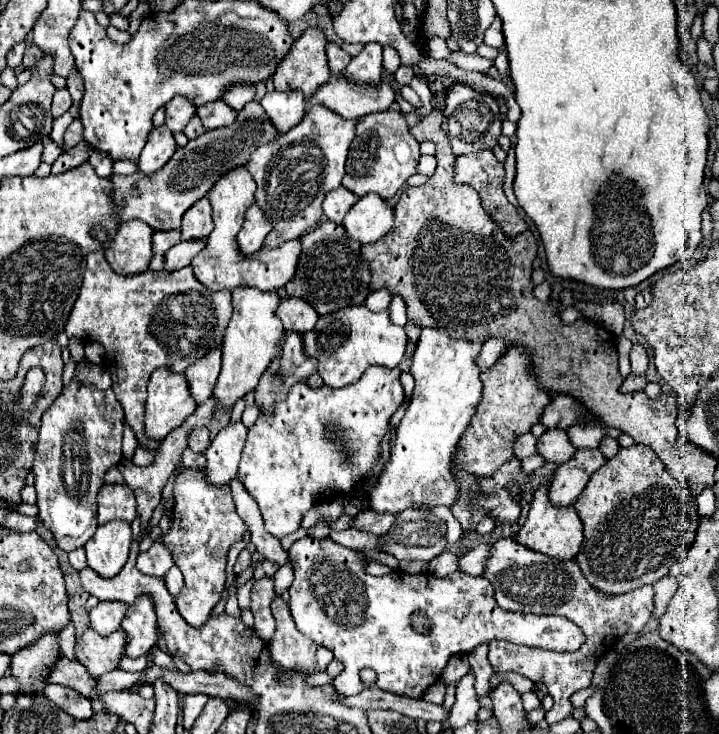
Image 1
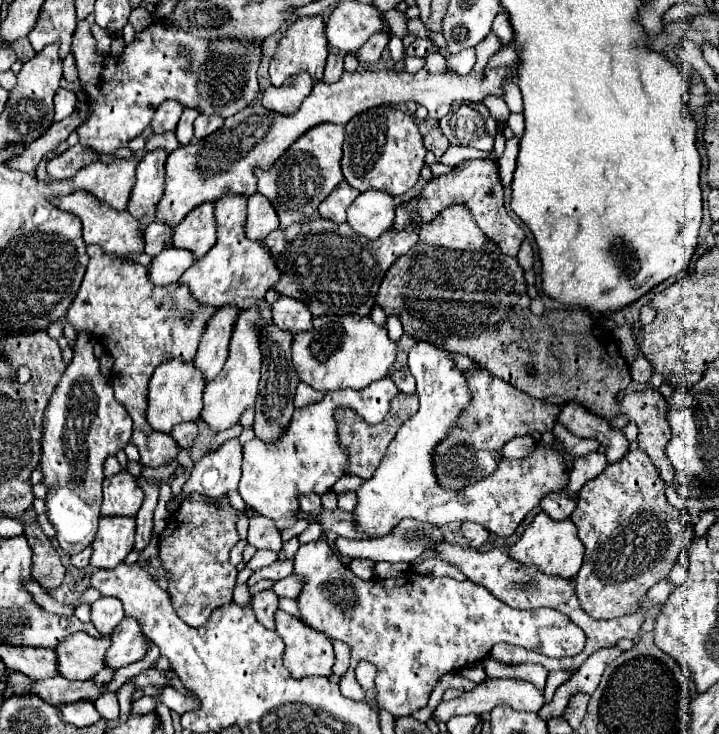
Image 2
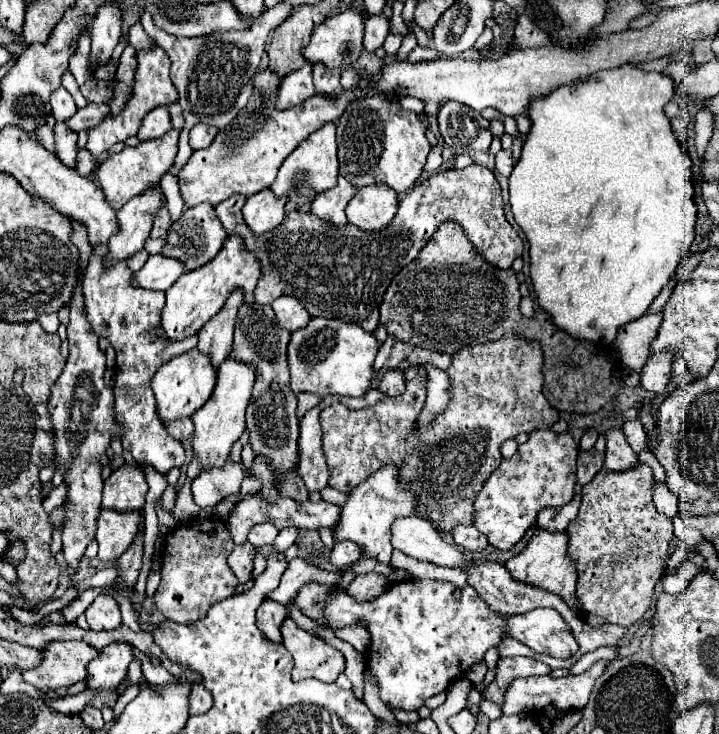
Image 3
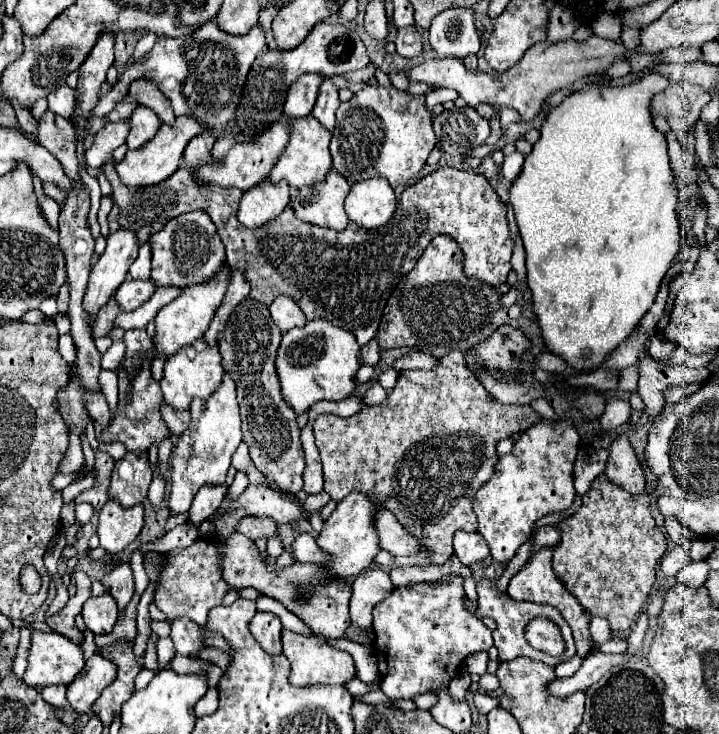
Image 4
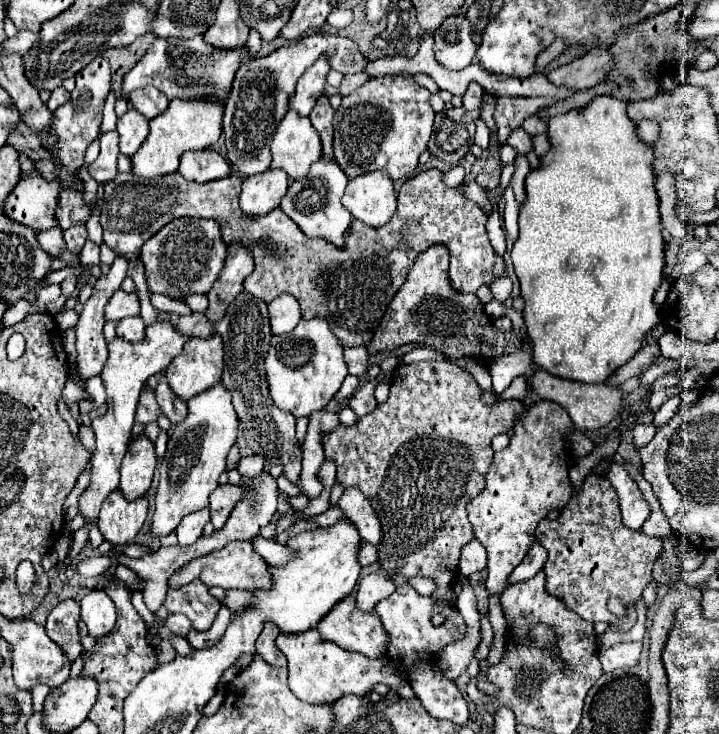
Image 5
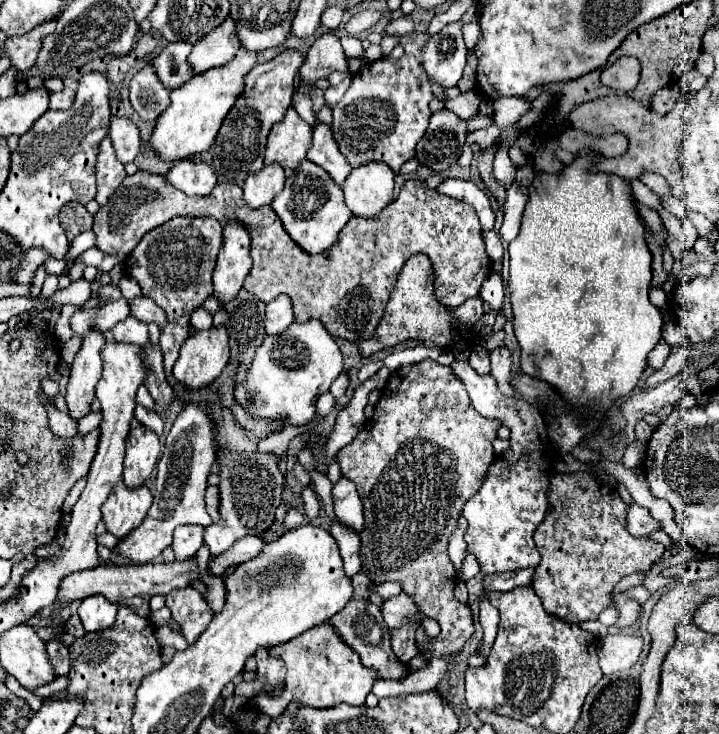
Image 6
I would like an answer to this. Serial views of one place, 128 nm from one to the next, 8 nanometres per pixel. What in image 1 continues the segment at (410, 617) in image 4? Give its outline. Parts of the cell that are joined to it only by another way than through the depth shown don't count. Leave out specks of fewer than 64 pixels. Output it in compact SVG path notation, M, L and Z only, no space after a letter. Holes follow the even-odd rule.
M300 538L290 546L290 560L294 568L294 582L290 586L290 612L296 622L296 628L312 638L316 644L326 646L332 650L334 658L344 664L344 670L332 680L336 692L354 696L364 690L364 682L360 678L360 670L372 668L376 672L376 686L380 690L420 698L422 692L432 686L450 656L454 654L468 654L478 644L490 640L508 640L514 644L538 646L546 650L578 650L584 642L582 630L568 622L562 616L536 616L536 614L522 614L522 612L506 612L502 610L492 592L492 584L486 578L476 578L456 570L446 578L436 578L434 574L406 574L406 572L392 572L382 578L366 574L366 556L358 550L346 548L332 538ZM414 610L424 610L432 620L430 634L418 634L410 626L410 616Z

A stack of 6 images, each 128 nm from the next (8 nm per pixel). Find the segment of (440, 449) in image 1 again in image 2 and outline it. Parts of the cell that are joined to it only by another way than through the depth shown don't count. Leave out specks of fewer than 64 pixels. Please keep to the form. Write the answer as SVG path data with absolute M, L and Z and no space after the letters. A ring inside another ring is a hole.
M418 342L410 352L408 352L408 368L412 372L412 376L418 382L418 396L420 396L420 408L414 416L410 416L398 430L398 434L394 436L394 440L388 446L386 456L382 458L378 470L374 472L374 476L370 480L366 480L358 490L358 506L354 510L356 516L356 524L360 530L368 532L370 538L380 538L384 534L388 534L402 518L416 518L416 520L424 520L424 522L432 522L438 526L444 526L448 522L476 522L482 524L484 528L488 528L494 534L500 536L510 536L518 524L522 522L522 518L538 506L540 498L550 494L550 492L558 492L566 482L568 476L564 474L564 460L558 454L558 450L554 446L538 446L534 448L534 452L530 456L522 459L502 458L498 464L498 470L492 472L492 476L483 478L482 480L464 486L464 490L446 490L442 484L438 484L436 474L434 474L434 452L438 442L448 436L448 432L456 426L456 420L460 418L460 412L470 404L470 394L468 394L468 382L464 372L456 366L454 356L434 344L428 342Z

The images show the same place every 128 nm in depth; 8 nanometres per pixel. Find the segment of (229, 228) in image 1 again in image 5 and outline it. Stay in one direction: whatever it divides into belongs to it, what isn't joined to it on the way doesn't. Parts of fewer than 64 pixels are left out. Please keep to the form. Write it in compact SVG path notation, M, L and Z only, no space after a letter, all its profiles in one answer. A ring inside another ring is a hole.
M158 320L154 326L146 328L146 338L142 342L130 344L130 342L124 342L120 338L114 338L108 344L110 356L108 356L108 362L102 370L102 382L104 382L104 388L108 394L108 400L106 400L108 410L104 416L98 416L92 420L92 430L96 434L96 452L90 460L92 482L80 498L80 512L86 516L86 522L98 518L100 504L118 486L118 478L120 478L118 468L120 468L120 462L122 462L126 448L128 448L130 430L132 430L134 414L136 414L136 404L138 404L138 396L140 396L144 382L152 374L166 370L168 364L180 354L180 348L186 340L190 340L190 336L182 334L170 320Z

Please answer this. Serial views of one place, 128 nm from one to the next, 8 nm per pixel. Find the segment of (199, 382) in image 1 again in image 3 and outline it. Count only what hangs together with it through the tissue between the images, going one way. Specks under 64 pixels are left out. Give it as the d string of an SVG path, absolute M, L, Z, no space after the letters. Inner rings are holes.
M234 290L224 308L204 324L204 328L198 332L200 342L198 350L208 354L212 360L212 366L218 368L232 352L232 336L236 328L236 314L238 306L242 304L242 290Z

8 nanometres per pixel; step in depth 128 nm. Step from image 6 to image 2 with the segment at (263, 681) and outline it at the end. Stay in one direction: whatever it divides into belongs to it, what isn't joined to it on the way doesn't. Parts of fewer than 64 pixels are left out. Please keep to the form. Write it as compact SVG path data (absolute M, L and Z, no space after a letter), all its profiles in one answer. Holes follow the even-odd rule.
M264 590L252 596L252 610L258 618L258 622L268 628L274 630L274 612L278 610L278 596L272 590Z

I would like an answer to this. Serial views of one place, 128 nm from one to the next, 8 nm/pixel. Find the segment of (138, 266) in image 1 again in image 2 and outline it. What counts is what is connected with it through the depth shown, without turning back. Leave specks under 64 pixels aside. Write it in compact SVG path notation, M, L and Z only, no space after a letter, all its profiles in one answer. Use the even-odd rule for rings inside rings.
M72 192L68 196L62 196L54 202L60 210L72 212L82 220L82 235L85 243L98 244L104 252L128 260L130 254L142 254L144 252L144 236L140 232L140 222L128 214L128 212L116 212L108 208L106 204L98 202L94 196L88 196L86 192Z

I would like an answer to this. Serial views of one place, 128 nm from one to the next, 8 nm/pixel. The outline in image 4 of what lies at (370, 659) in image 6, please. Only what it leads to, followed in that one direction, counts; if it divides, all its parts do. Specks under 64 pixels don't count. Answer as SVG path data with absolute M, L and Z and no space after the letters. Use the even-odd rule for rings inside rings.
M232 534L218 542L222 552L222 574L224 580L232 588L256 588L264 596L270 596L282 602L290 612L294 612L300 620L304 620L314 634L328 638L344 638L346 628L350 626L348 616L348 600L350 600L350 584L346 580L324 580L324 566L318 564L302 564L294 562L288 568L274 568L264 562L256 544L242 534ZM298 592L308 592L308 600L296 600Z

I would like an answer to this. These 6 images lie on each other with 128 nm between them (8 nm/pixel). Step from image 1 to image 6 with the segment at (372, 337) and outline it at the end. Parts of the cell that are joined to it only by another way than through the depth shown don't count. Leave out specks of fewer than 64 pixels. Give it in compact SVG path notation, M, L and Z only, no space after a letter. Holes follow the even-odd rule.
M318 320L294 322L286 332L264 338L250 364L246 384L236 388L234 398L254 418L284 418L292 426L304 426L316 414L316 398L328 392L342 370L342 352L326 328Z

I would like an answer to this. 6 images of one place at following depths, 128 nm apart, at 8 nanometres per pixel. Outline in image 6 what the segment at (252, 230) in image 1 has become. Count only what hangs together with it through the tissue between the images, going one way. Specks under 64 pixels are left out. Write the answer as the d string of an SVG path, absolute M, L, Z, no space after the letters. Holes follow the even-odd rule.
M278 164L264 166L260 172L250 174L244 182L244 202L250 208L272 204L274 196L284 188L284 170Z

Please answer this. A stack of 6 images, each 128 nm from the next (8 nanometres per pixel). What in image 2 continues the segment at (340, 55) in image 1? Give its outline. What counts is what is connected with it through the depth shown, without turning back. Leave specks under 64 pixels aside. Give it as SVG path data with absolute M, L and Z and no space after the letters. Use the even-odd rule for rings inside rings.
M330 54L328 56L328 62L326 62L326 70L324 70L324 82L326 84L332 84L336 80L340 80L344 72L344 60L340 54Z

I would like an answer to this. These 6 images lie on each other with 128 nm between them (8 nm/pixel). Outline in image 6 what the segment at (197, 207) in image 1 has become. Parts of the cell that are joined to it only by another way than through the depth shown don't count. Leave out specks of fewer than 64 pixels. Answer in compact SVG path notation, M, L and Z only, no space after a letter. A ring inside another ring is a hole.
M172 218L168 220L168 224L162 224L148 232L148 236L140 240L140 244L126 260L126 272L136 278L142 294L154 300L168 316L170 326L162 328L160 348L164 354L164 370L170 384L174 386L176 398L186 398L190 394L172 378L172 366L178 360L178 350L188 338L190 318L182 316L202 306L202 302L212 294L212 270L220 246L222 226L214 218Z

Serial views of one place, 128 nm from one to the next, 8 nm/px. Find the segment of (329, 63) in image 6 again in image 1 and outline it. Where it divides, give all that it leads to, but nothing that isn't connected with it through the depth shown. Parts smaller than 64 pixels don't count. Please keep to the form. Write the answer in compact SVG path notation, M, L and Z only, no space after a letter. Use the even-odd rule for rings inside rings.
M298 90L268 92L260 100L260 104L278 132L288 132L290 128L300 124L304 116L304 96Z

